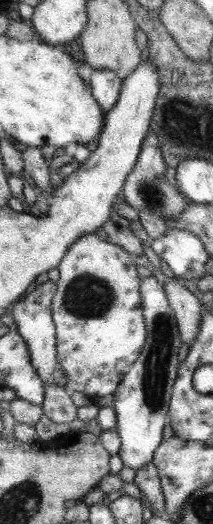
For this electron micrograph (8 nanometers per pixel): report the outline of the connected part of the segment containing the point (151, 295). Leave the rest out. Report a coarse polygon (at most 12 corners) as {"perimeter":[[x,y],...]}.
{"perimeter":[[141,279],[147,341],[113,394],[118,455],[151,462],[183,349],[167,290]]}

